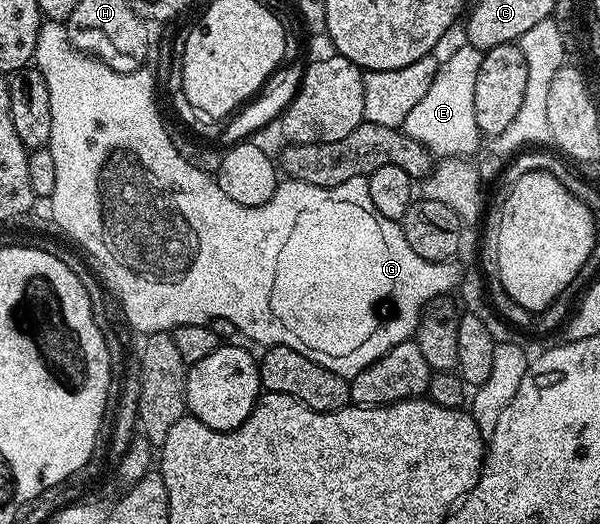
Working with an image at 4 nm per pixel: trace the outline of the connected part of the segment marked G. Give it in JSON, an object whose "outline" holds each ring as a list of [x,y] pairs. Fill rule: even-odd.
{"outline":[[[58,22],[43,23],[33,63],[48,82],[52,114],[52,138],[48,147],[52,159],[56,161],[56,190],[48,198],[50,212],[64,235],[71,236],[87,257],[90,255],[92,259],[102,263],[103,270],[118,287],[118,296],[122,299],[122,312],[126,315],[127,322],[136,331],[142,332],[141,334],[164,332],[189,324],[206,324],[216,318],[228,318],[228,322],[232,322],[232,326],[236,326],[243,337],[246,335],[248,339],[262,344],[261,346],[288,346],[304,354],[304,358],[312,358],[312,362],[320,362],[320,366],[349,378],[372,366],[372,362],[388,354],[392,346],[411,339],[418,329],[418,320],[427,305],[457,286],[458,279],[462,276],[457,263],[420,258],[420,254],[416,254],[416,250],[408,246],[408,238],[404,238],[401,223],[379,216],[376,206],[372,206],[372,194],[368,194],[368,179],[357,176],[348,178],[348,182],[340,186],[325,188],[286,178],[279,183],[266,204],[251,208],[240,206],[240,202],[232,202],[232,198],[228,198],[228,194],[220,190],[213,175],[190,165],[173,146],[171,129],[162,125],[162,116],[158,113],[158,100],[154,97],[154,76],[149,72],[149,67],[143,66],[134,72],[116,72],[93,56],[71,48],[70,40],[66,37],[66,29]],[[386,296],[388,302],[392,302],[392,308],[374,308],[374,304],[386,300]]]}

